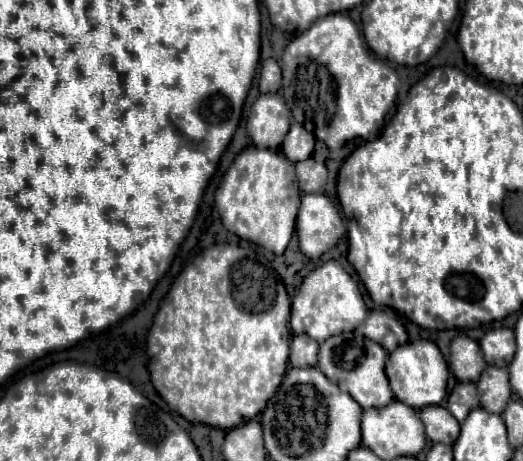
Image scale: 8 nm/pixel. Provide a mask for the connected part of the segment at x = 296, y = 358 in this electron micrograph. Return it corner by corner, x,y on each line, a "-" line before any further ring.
292,336
290,346
290,364
298,368
314,366
318,358
318,342
308,336

